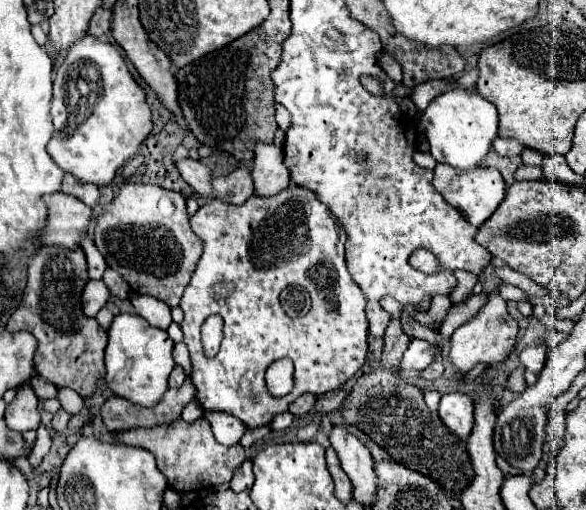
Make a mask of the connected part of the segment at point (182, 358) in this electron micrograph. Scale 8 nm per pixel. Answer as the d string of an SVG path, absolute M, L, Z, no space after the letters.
M176 343L172 355L174 355L174 361L176 361L180 367L184 367L186 373L190 373L190 359L188 359L188 349L186 349L186 345L184 345L184 343Z

